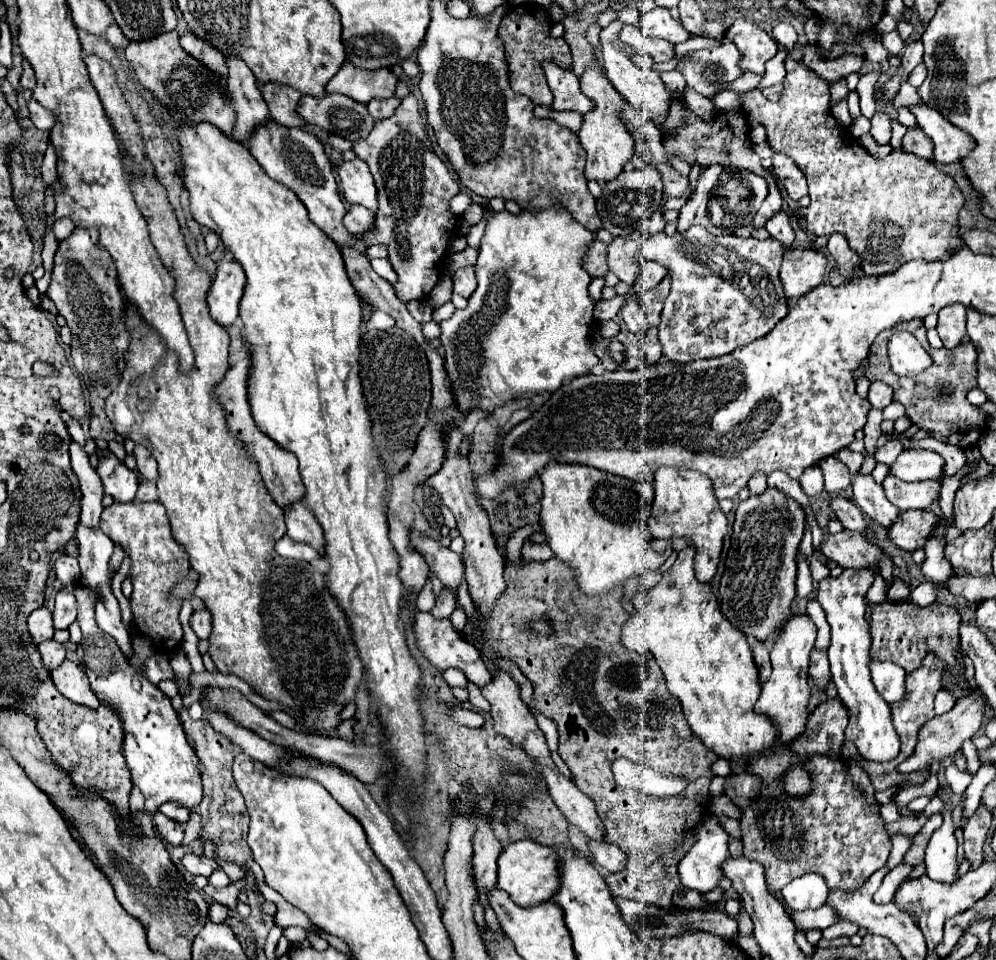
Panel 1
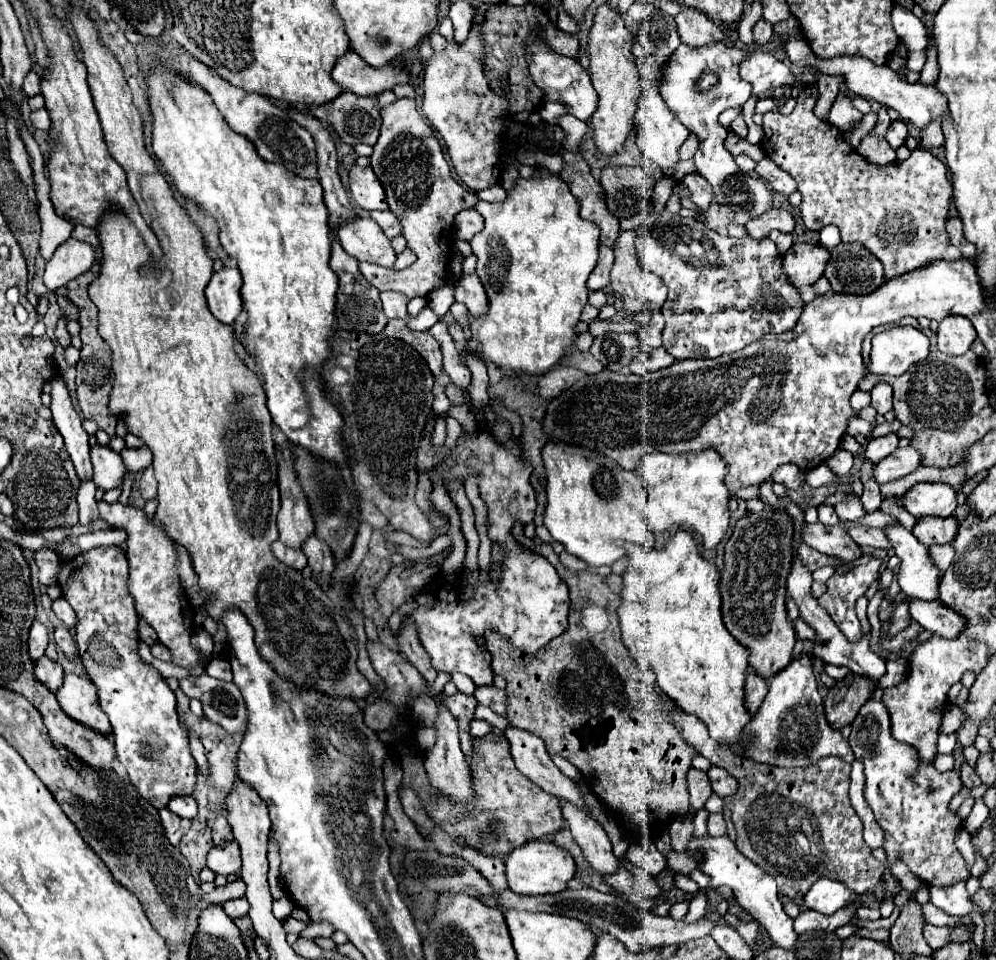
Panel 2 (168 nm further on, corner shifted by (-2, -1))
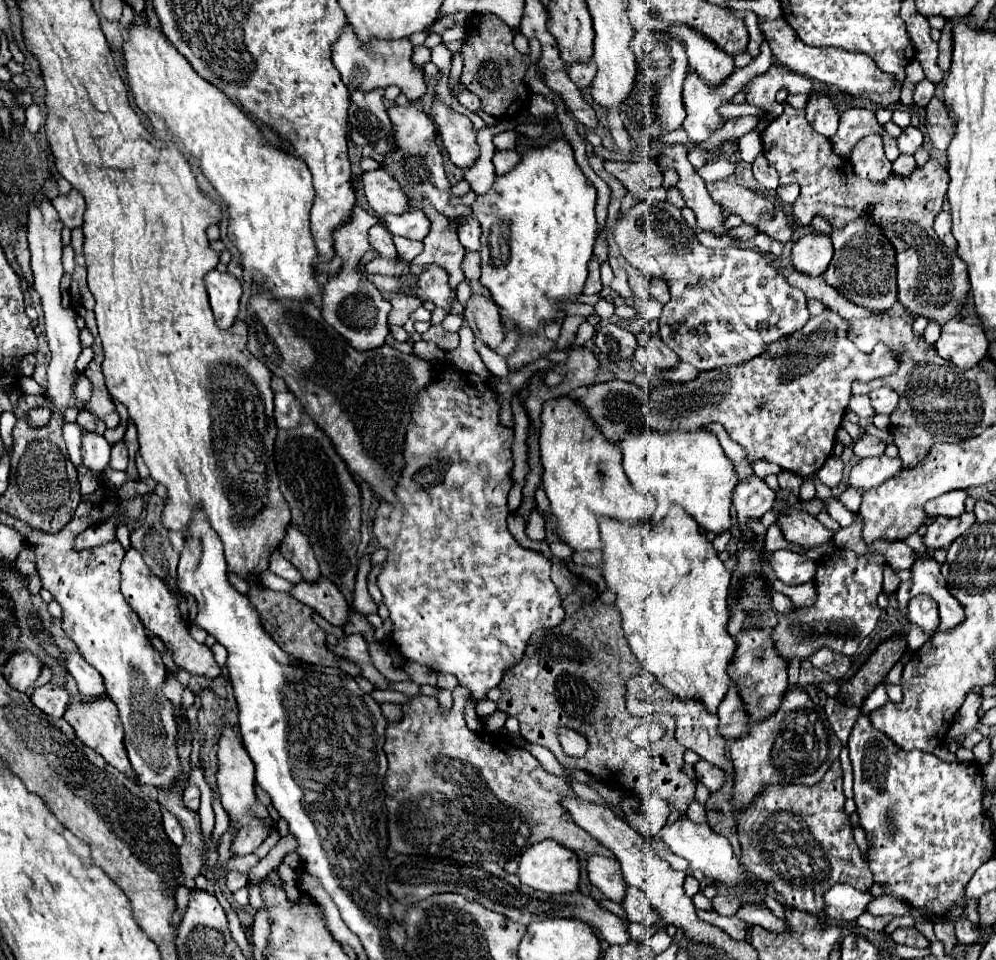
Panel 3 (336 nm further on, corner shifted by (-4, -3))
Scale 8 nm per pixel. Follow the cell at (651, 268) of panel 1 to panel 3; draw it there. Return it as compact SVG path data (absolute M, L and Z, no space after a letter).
M652 279L648 291L650 291L650 295L652 295L656 301L660 301L660 303L668 303L668 299L670 299L668 283L666 283L664 279Z

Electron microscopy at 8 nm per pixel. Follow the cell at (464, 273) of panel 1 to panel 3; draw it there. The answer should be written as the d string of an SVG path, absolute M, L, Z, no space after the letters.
M474 293L466 303L464 319L472 327L474 337L478 341L486 343L490 349L496 349L504 341L504 331L502 331L498 307L488 297Z

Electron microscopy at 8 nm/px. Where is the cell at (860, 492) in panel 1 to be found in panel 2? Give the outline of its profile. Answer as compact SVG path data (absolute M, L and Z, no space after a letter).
M890 523L884 533L900 559L898 583L908 597L938 599L938 569L928 557L928 549L900 523Z

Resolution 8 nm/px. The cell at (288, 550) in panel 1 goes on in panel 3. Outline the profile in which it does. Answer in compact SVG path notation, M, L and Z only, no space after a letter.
M274 551L274 553L270 555L270 567L268 567L268 569L270 569L272 573L284 577L284 579L290 581L292 585L296 585L296 583L302 581L302 575L292 567L290 561L284 559L284 555L282 555L280 551Z

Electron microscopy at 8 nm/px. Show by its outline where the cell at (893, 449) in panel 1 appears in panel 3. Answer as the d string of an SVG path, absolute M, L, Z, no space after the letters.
M862 433L856 441L854 441L854 455L864 459L864 457L878 457L884 453L884 443L876 437L870 437L866 433Z

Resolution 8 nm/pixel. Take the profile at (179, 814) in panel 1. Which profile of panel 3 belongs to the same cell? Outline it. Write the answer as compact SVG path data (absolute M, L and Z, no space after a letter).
M188 785L186 791L184 791L184 805L192 811L198 811L198 805L200 805L200 789L194 787L194 785Z

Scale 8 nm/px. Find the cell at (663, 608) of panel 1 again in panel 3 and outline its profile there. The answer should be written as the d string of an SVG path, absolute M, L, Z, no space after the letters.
M672 505L660 523L646 521L630 525L610 517L600 519L600 539L602 577L608 589L616 591L616 609L622 615L624 637L632 653L660 685L676 693L680 699L698 697L710 713L716 713L716 705L720 705L728 685L732 683L732 679L728 679L726 667L736 645L726 631L732 573L718 559L712 541L708 541L698 523L678 505Z

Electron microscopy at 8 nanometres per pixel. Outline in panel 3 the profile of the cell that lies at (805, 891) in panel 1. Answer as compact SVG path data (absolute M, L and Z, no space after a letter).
M846 883L832 887L826 895L824 895L824 911L828 917L836 919L838 923L850 923L856 917L860 917L868 903L872 901L872 893L870 891L858 891L854 887L848 887Z

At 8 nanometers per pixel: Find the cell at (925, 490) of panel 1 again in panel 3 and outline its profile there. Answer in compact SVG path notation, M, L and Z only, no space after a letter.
M948 491L936 499L932 499L932 503L928 503L926 511L928 515L934 519L934 517L940 517L940 515L946 515L946 517L958 517L964 513L964 501L966 501L968 493L966 491Z

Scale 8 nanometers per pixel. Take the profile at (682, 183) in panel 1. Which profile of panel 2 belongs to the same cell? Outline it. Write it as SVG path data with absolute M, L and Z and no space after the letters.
M688 173L680 179L682 189L688 191L690 201L698 207L698 209L706 209L706 205L710 205L710 201L714 201L714 193L710 193L710 185L706 185L704 177L698 177L698 173Z

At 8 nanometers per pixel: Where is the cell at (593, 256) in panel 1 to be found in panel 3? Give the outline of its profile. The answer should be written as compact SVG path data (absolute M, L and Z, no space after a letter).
M592 259L592 261L588 263L588 279L586 279L586 283L584 283L582 293L584 293L584 295L594 295L594 293L598 293L600 289L602 289L602 283L600 283L600 261Z

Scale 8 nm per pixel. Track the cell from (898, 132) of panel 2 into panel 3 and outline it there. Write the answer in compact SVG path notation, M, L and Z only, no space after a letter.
M906 127L904 131L902 131L902 135L898 137L898 147L900 147L900 151L902 153L906 153L906 155L914 155L920 147L922 147L922 141L924 141L924 135L922 135L922 131L918 129L918 127Z

